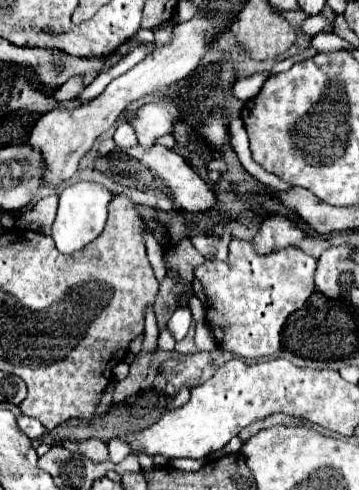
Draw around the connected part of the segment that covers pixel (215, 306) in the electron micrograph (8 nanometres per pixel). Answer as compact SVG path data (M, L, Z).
M233 238L229 244L229 260L219 262L219 260L207 260L203 266L195 270L195 278L201 282L205 296L207 296L207 306L205 306L205 320L209 324L209 330L217 342L217 346L225 352L237 354L241 358L261 358L261 356L271 356L281 350L281 330L287 320L287 316L309 300L309 296L315 292L315 274L317 260L309 254L305 254L299 248L285 248L285 250L275 250L273 254L257 254L255 246L251 240L237 240Z

